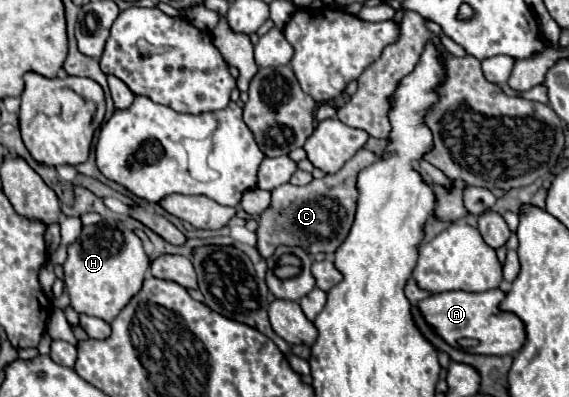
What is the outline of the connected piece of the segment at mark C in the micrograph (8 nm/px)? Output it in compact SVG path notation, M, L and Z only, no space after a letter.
M360 149L338 173L326 175L324 179L314 179L310 185L296 187L296 185L280 185L272 191L272 203L266 213L258 215L258 251L266 259L274 253L274 249L282 245L300 245L312 253L328 253L334 255L336 249L344 243L350 233L356 201L358 201L358 173L368 165L380 161L382 157Z

